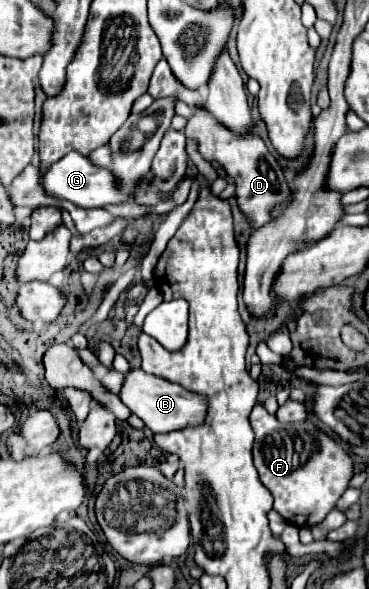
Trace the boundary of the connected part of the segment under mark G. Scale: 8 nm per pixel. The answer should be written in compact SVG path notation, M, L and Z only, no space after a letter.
M69 153L57 163L53 163L45 173L43 173L43 189L47 195L65 199L75 203L77 207L101 207L107 203L119 203L119 201L129 201L135 195L121 195L113 181L113 173L109 169L97 169L91 165L87 157L81 153Z

